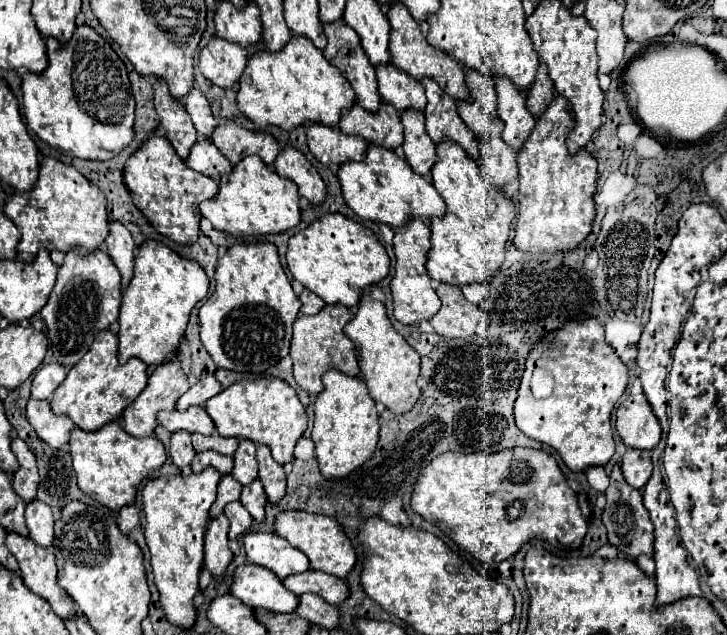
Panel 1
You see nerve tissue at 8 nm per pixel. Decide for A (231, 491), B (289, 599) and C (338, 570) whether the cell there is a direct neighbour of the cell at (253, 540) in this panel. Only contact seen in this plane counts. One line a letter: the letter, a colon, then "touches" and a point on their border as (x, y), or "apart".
A: apart
B: touches (266, 569)
C: touches (294, 547)

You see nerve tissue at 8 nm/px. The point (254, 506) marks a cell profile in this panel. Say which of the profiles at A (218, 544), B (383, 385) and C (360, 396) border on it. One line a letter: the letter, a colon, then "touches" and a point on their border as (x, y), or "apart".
A: apart
B: apart
C: apart

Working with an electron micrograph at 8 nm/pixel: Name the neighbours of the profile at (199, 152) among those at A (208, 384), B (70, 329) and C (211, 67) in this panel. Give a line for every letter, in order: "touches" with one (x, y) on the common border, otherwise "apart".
A: apart
B: apart
C: apart

